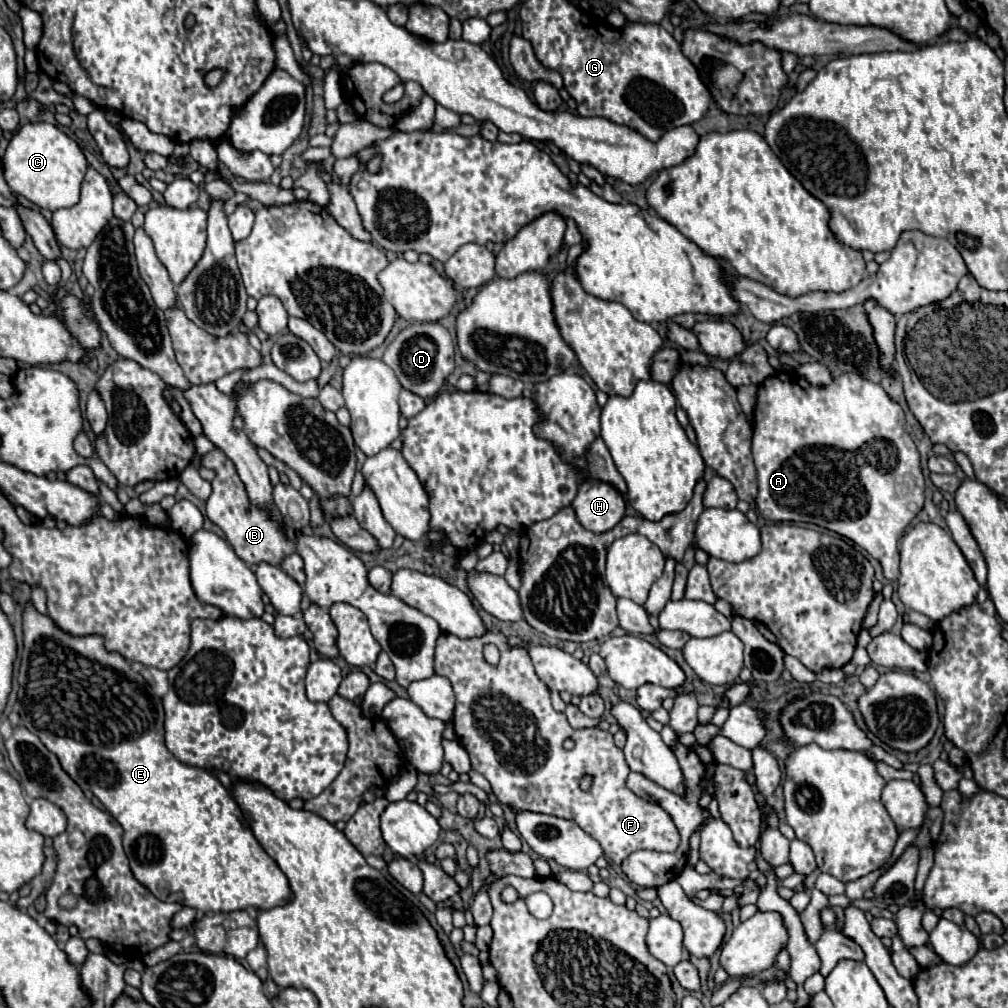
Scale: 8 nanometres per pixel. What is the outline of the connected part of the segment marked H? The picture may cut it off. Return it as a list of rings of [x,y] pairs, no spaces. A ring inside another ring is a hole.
[[[590,478],[580,482],[572,508],[576,510],[578,522],[586,530],[602,534],[612,530],[622,520],[626,502],[624,496],[612,484]]]

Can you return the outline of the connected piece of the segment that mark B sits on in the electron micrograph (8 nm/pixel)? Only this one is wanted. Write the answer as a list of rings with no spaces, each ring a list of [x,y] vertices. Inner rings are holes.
[[[212,450],[202,458],[204,468],[212,468],[216,472],[216,478],[212,480],[212,494],[206,500],[206,514],[208,518],[220,526],[226,534],[226,540],[234,548],[240,560],[246,564],[260,564],[268,562],[272,566],[278,566],[286,556],[296,552],[295,544],[290,540],[287,534],[282,530],[278,522],[272,522],[266,512],[258,510],[248,502],[246,490],[242,480],[238,478],[234,464],[226,458],[222,450]]]

